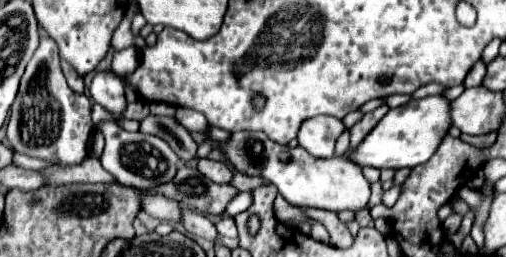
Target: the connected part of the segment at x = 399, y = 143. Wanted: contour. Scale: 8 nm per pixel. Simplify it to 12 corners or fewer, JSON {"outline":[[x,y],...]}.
{"outline":[[451,101],[389,109],[347,157],[403,169],[425,163],[447,135]]}

